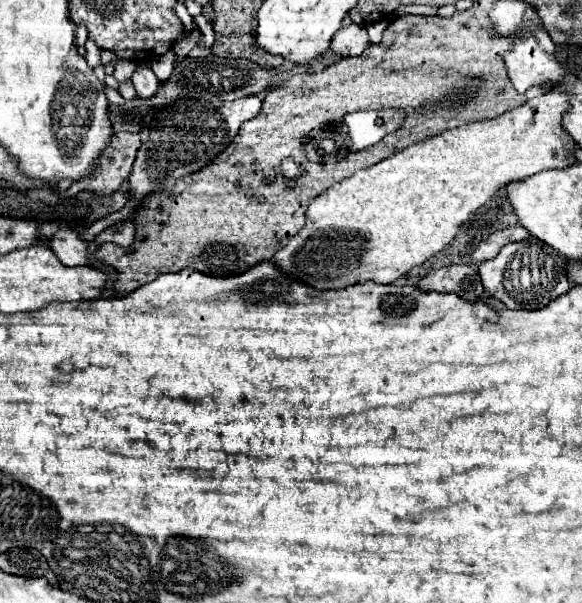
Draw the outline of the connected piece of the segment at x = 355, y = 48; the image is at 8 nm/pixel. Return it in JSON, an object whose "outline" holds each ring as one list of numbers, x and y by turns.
{"outline":[[350,25,344,27,336,33,330,49,342,57,350,57,350,55,360,55,366,47,370,45,368,41,368,33,362,25]]}

